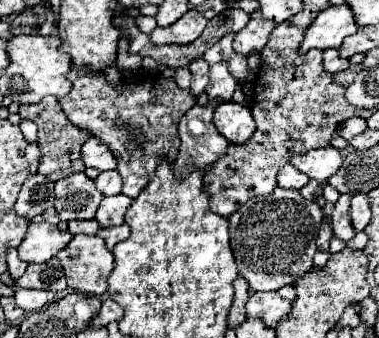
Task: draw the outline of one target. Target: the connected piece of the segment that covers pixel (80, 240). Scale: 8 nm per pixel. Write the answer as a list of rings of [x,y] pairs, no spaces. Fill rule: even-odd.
[[[76,235],[58,251],[58,261],[64,267],[70,289],[86,295],[102,295],[106,279],[114,269],[114,255],[98,235]]]

